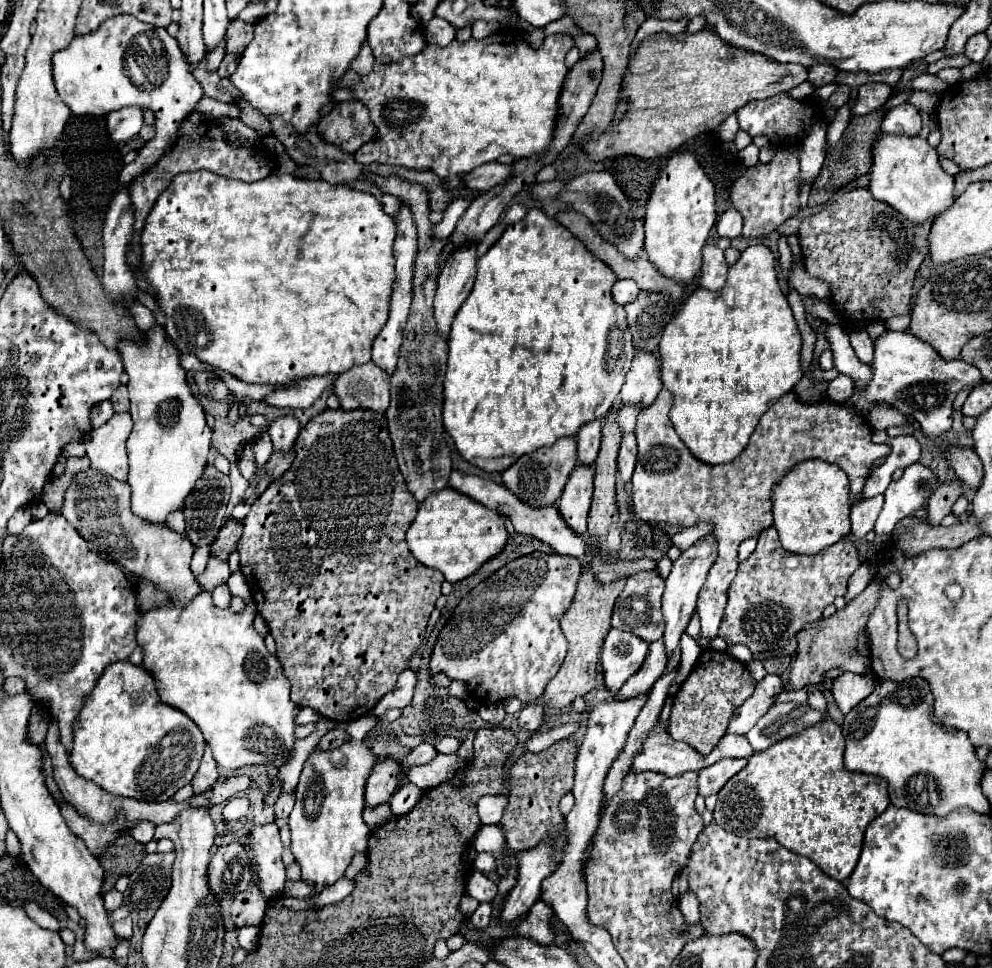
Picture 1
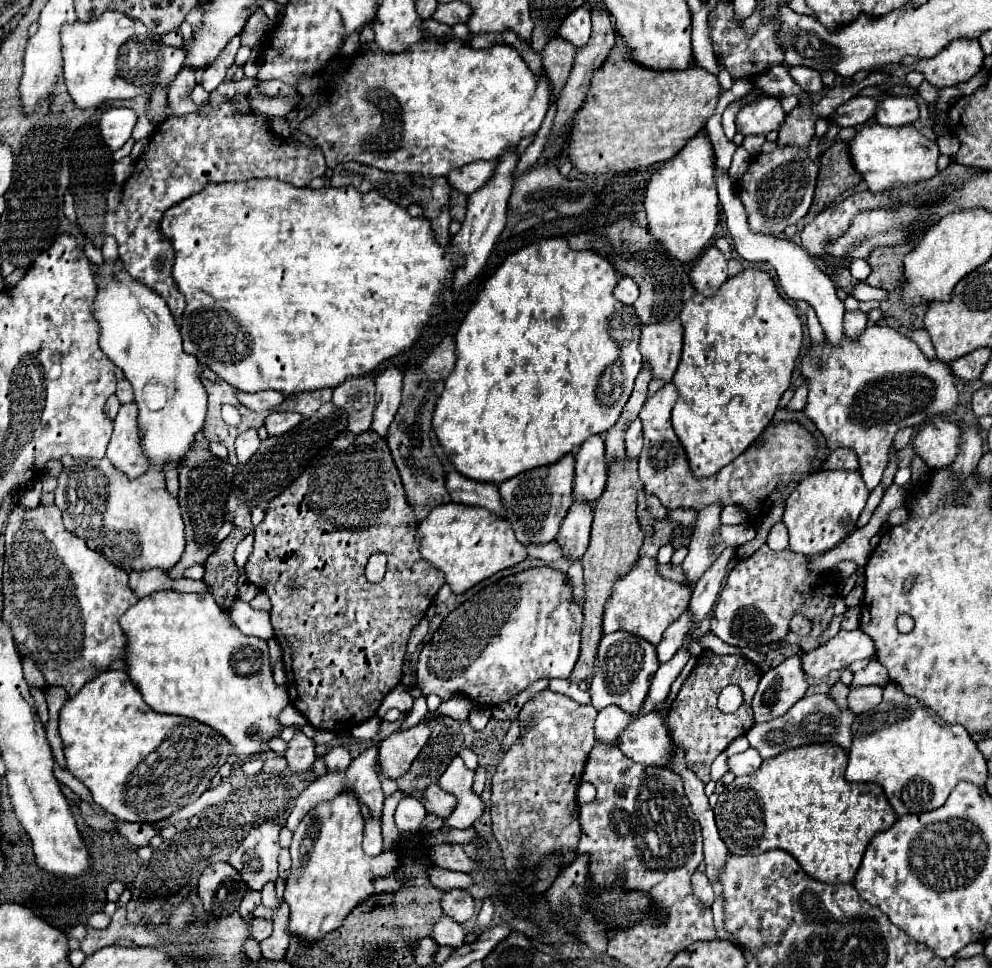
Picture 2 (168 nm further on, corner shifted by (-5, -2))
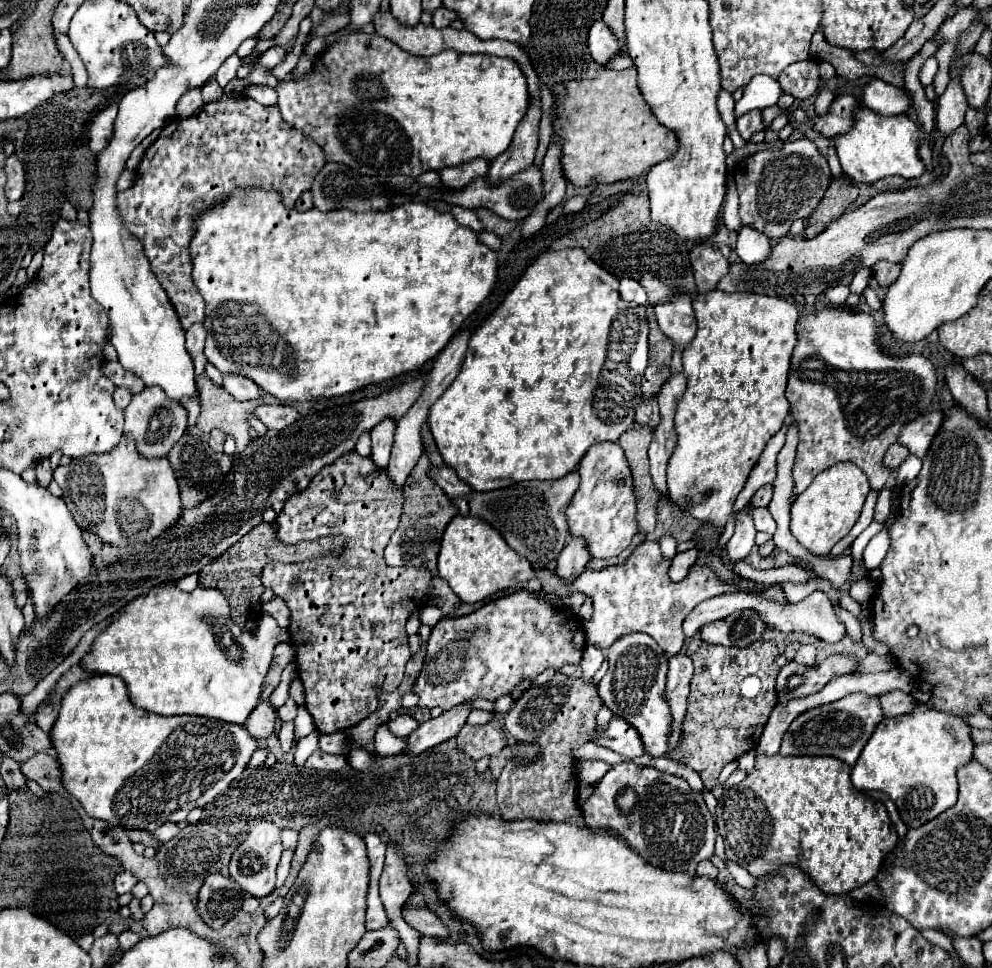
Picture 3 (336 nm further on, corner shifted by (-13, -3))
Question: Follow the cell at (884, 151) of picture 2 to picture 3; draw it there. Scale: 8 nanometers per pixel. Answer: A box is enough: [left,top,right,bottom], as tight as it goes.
[837,107,927,185]

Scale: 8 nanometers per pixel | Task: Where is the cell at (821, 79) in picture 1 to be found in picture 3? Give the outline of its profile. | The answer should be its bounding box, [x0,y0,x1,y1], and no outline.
[777,59,819,99]

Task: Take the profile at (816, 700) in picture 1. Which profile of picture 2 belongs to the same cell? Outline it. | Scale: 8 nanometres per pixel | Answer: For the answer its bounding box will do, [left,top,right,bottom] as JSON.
[801,630,875,682]

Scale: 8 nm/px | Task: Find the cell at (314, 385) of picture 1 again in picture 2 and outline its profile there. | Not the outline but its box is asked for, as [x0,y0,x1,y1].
[235,390,285,410]

